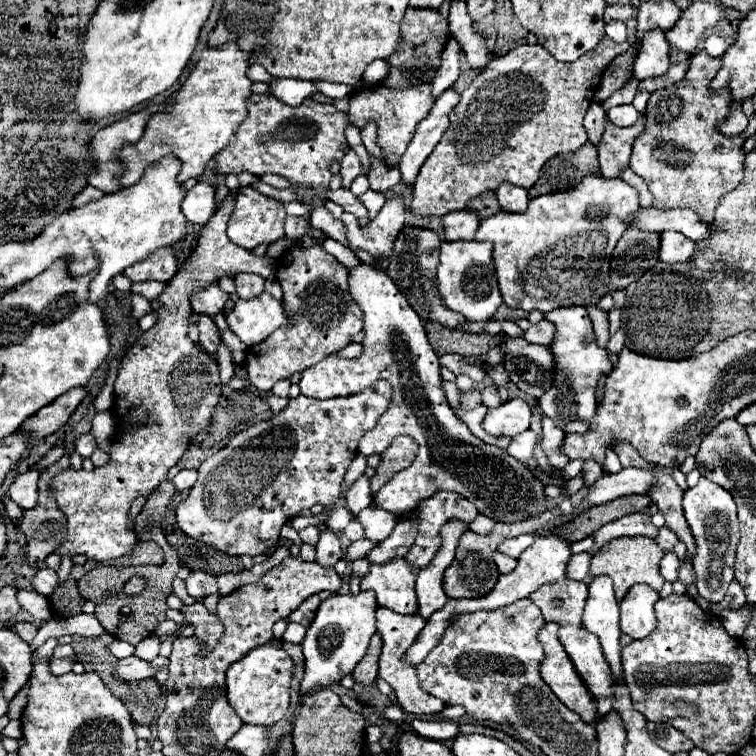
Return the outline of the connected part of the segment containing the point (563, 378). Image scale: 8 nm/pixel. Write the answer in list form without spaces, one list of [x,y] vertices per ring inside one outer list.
[[[568,306],[546,312],[546,320],[554,322],[556,336],[552,342],[552,352],[556,356],[556,378],[538,404],[544,416],[550,416],[554,424],[562,432],[570,434],[586,434],[590,430],[590,420],[596,412],[596,384],[600,374],[608,374],[612,370],[612,362],[608,360],[608,352],[594,344],[594,332],[588,318],[588,310],[584,306]]]

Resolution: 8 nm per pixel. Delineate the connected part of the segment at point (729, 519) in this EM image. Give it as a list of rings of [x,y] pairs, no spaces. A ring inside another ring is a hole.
[[[700,478],[700,482],[694,488],[688,488],[684,492],[684,516],[692,528],[692,534],[696,538],[696,556],[692,560],[696,576],[698,576],[698,594],[710,602],[722,602],[726,588],[730,580],[734,578],[734,554],[738,544],[738,516],[736,516],[736,504],[728,490],[722,486]]]

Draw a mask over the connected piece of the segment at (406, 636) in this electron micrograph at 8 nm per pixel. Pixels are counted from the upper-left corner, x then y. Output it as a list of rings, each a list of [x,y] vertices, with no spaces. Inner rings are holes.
[[[378,608],[376,610],[376,628],[378,628],[378,634],[382,636],[382,654],[380,654],[380,670],[378,670],[378,676],[384,678],[396,692],[396,698],[402,706],[402,710],[406,712],[412,712],[412,714],[438,714],[442,708],[444,708],[444,702],[430,696],[428,692],[422,692],[420,688],[420,682],[418,682],[418,676],[416,676],[416,670],[406,666],[402,662],[402,656],[406,652],[406,648],[416,640],[418,632],[424,628],[426,620],[422,620],[420,616],[400,616],[388,608]]]

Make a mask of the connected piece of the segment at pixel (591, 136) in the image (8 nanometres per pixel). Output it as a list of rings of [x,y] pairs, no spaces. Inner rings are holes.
[[[592,102],[586,116],[584,116],[584,128],[588,132],[588,140],[592,144],[598,144],[604,132],[604,110],[598,102]]]

